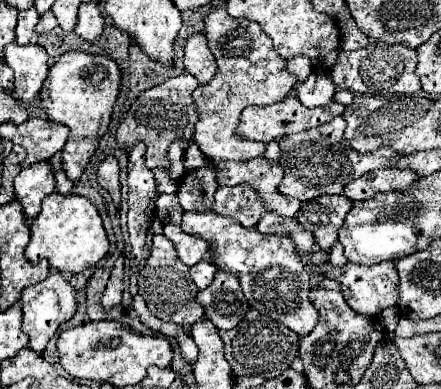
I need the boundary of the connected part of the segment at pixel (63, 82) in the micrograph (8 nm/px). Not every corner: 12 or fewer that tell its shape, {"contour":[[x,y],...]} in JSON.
{"contour":[[70,50],[40,92],[70,128],[62,166],[82,176],[120,94],[108,56]]}

